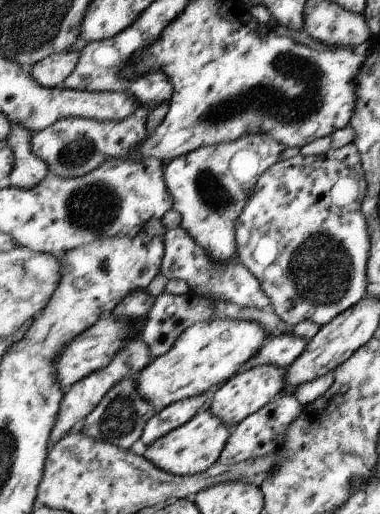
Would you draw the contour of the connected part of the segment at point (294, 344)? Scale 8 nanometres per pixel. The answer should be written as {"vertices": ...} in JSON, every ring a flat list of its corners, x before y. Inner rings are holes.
{"vertices":[[293,332,272,337,239,372,247,371,257,365,273,365,285,369,299,358,306,349,308,342]]}

